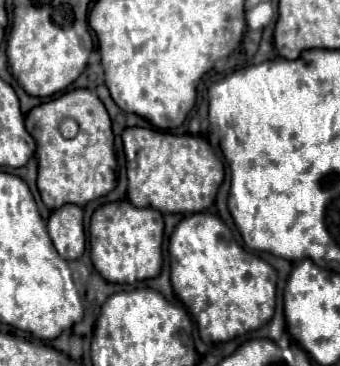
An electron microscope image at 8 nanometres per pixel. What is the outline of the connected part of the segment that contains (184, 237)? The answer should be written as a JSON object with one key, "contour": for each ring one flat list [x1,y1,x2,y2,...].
{"contour":[[209,213,185,215,169,239,171,285,197,321,205,343,221,343,259,329,273,317,275,269,237,243,231,229]]}

